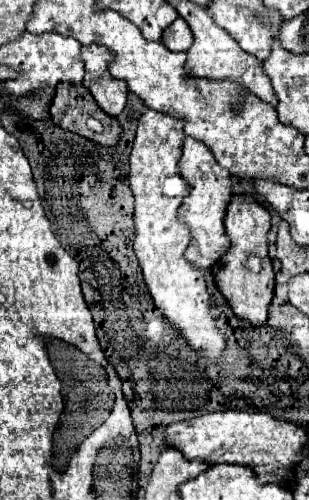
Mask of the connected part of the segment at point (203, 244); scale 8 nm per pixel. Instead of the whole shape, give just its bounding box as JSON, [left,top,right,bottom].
[180,138,232,270]

